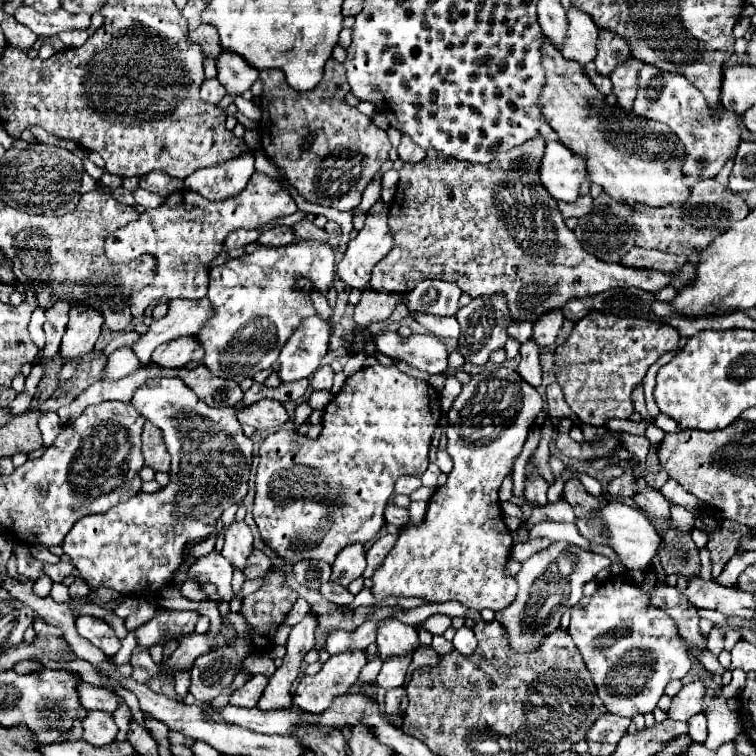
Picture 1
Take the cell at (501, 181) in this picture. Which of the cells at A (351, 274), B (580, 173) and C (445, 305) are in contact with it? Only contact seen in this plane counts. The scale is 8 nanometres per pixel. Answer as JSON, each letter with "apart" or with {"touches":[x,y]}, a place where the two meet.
{"A":{"touches":[390,248]},"B":{"touches":[537,175]},"C":{"touches":[436,279]}}

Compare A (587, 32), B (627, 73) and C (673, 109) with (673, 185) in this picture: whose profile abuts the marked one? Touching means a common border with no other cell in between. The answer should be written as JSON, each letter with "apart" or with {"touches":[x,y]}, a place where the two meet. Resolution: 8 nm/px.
{"A":{"touches":[570,59]},"B":{"touches":[623,109]},"C":{"touches":[682,152]}}

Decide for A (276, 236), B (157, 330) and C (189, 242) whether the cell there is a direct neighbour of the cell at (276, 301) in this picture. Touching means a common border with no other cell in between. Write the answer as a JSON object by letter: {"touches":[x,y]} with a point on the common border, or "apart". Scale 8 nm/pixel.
{"A":{"touches":[275,246]},"B":{"touches":[209,317]},"C":{"touches":[208,283]}}

